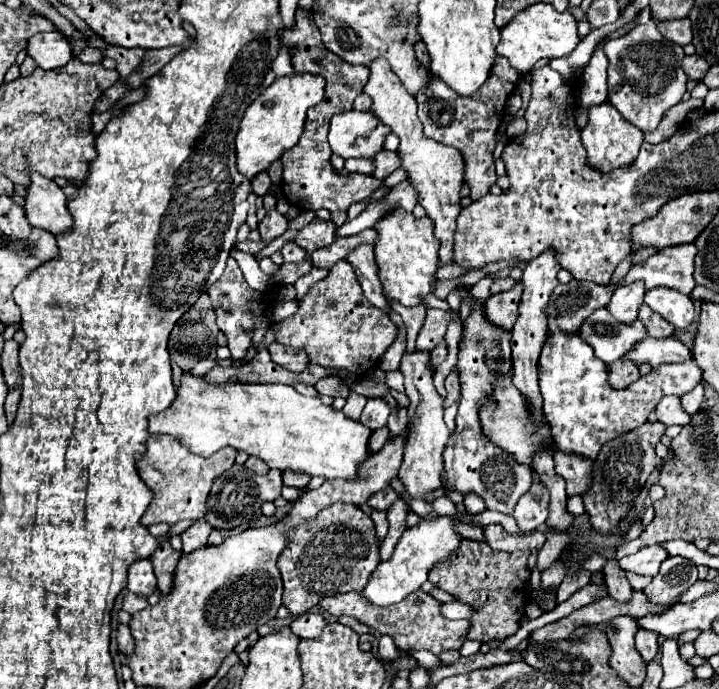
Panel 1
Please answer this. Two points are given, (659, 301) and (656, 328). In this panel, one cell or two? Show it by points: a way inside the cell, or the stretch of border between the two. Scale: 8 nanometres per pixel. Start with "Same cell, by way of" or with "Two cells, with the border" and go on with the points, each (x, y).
Two cells, with the border (644, 304), (647, 304), (653, 311), (655, 311), (655, 313), (658, 313), (661, 317), (664, 317), (673, 327), (676, 327), (677, 331)

